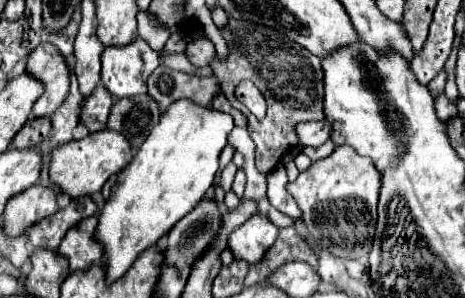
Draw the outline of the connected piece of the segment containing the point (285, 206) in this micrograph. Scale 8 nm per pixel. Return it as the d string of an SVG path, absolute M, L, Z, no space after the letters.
M278 164L268 174L268 200L276 210L280 210L296 220L302 216L302 212L300 212L298 204L294 202L294 198L286 192L286 182L288 182L286 168L284 168L284 164Z

